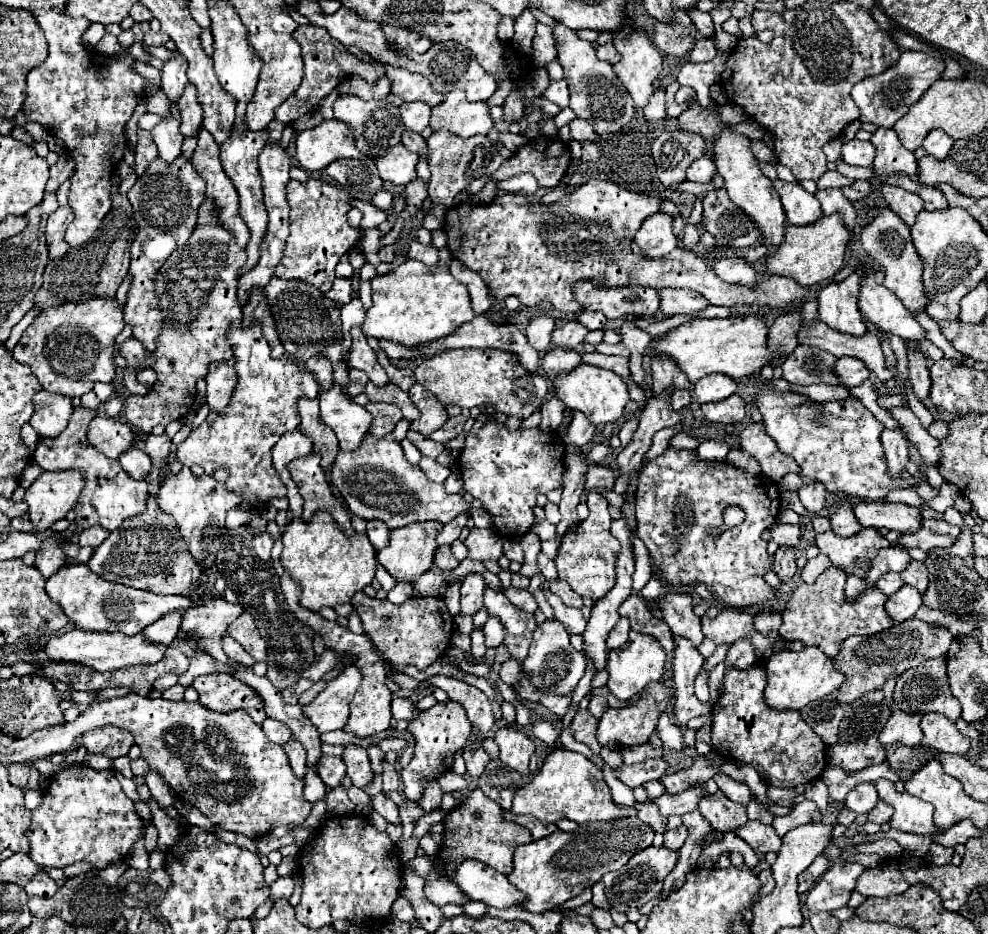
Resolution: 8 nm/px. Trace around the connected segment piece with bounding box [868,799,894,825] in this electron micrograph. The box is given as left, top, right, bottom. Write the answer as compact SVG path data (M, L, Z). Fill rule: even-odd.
M878 801L878 805L868 813L870 815L870 821L874 821L874 823L886 823L886 821L890 821L890 815L894 813L894 807L890 807L886 801Z

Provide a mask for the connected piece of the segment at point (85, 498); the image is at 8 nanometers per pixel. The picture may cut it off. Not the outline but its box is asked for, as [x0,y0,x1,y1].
[34,405,148,531]

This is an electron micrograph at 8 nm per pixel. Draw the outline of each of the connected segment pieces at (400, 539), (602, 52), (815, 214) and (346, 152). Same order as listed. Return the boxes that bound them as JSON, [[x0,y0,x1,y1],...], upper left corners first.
[[376,523,442,583],[596,43,620,63],[772,179,822,225],[296,119,374,171]]

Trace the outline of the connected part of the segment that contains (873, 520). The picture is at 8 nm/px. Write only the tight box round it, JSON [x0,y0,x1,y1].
[854,501,922,533]

